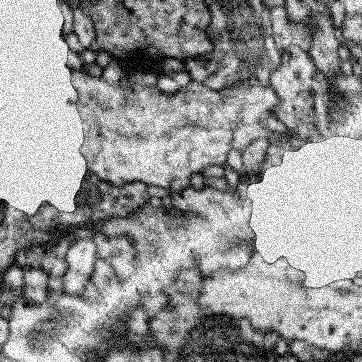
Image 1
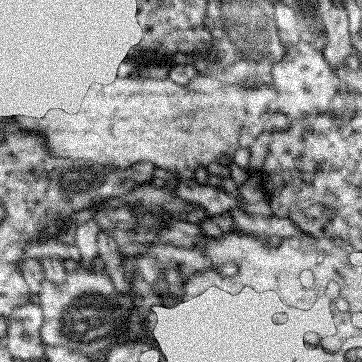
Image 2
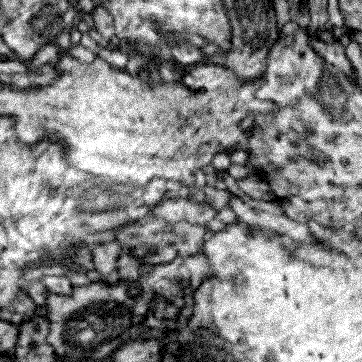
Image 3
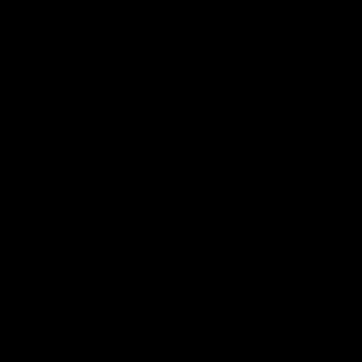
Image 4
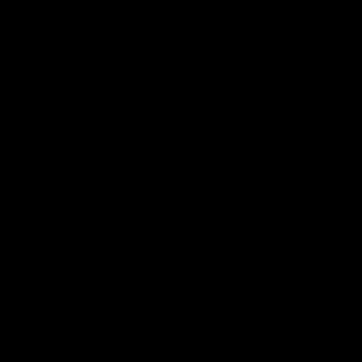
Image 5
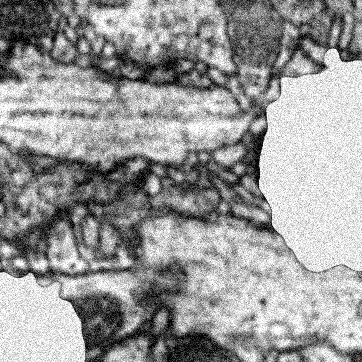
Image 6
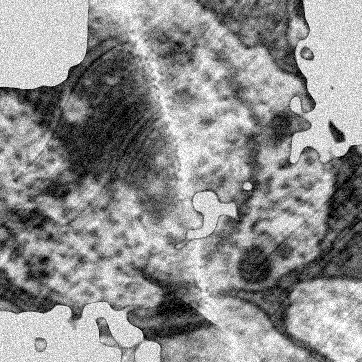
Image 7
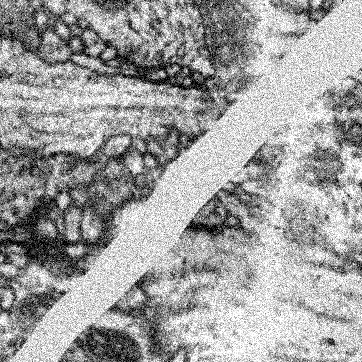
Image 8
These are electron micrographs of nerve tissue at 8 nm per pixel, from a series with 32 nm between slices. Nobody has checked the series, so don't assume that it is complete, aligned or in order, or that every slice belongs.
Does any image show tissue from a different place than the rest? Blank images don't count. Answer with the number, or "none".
7

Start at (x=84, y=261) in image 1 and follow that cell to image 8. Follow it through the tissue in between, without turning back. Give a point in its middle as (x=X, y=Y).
(x=73, y=218)

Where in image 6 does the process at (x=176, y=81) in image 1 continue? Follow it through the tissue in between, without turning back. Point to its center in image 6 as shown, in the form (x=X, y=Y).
(x=195, y=79)

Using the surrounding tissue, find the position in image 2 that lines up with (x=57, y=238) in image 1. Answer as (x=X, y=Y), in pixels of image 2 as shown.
(x=62, y=228)

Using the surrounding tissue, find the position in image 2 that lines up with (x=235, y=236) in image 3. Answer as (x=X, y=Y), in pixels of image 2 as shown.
(x=229, y=240)

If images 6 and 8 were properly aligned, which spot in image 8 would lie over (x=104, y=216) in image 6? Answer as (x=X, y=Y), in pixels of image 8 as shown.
(x=87, y=206)

